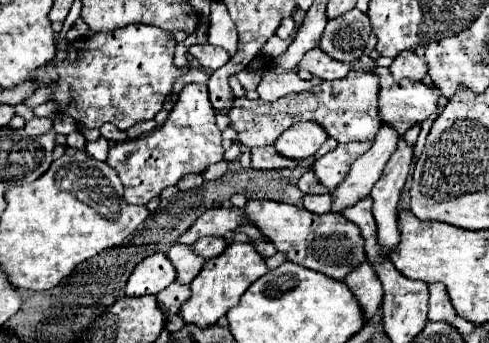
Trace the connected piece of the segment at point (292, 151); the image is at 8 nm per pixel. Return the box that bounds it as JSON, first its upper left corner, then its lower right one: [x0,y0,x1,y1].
[273,123,327,159]

